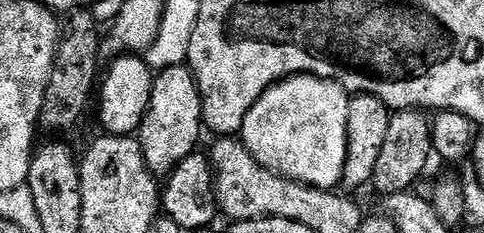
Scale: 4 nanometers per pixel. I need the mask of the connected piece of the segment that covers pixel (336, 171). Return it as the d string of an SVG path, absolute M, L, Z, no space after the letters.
M310 74L281 79L258 100L254 109L250 109L244 122L242 142L262 166L283 179L293 179L296 183L305 183L307 187L339 188L344 178L348 148L346 117L349 98L349 92L334 79L320 79Z

